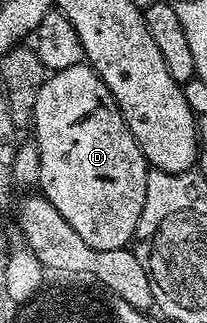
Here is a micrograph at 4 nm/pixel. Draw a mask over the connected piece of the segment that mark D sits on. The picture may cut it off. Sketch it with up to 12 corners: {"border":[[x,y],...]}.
{"border":[[84,62],[37,94],[38,191],[93,250],[134,241],[149,165]]}

